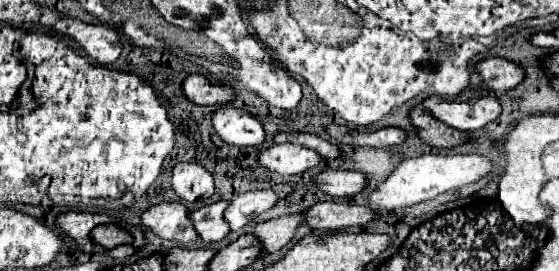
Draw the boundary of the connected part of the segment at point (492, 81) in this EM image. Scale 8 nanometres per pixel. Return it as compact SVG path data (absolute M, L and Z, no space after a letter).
M487 58L479 60L475 64L475 70L479 72L481 80L491 92L505 92L515 88L523 80L523 70L503 58Z

